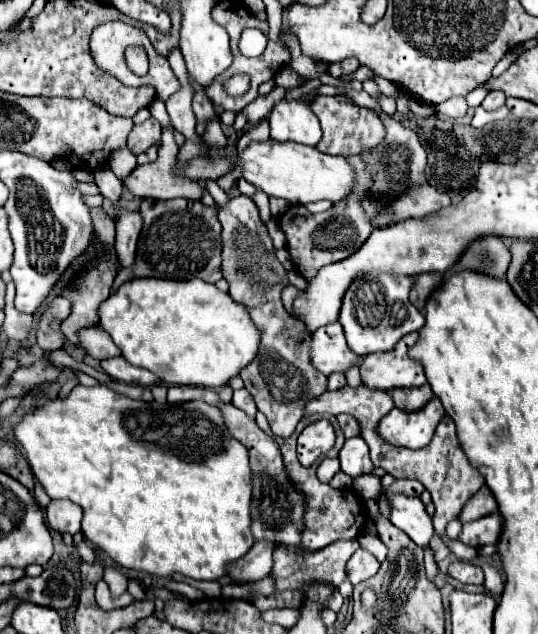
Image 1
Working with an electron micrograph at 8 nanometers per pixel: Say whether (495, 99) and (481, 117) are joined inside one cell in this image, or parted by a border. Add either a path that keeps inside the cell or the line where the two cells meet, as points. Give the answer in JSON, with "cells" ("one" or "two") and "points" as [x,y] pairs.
{"cells":"two","points":[[481,106],[483,107],[483,109],[485,109],[485,111],[496,111],[505,104]]}

